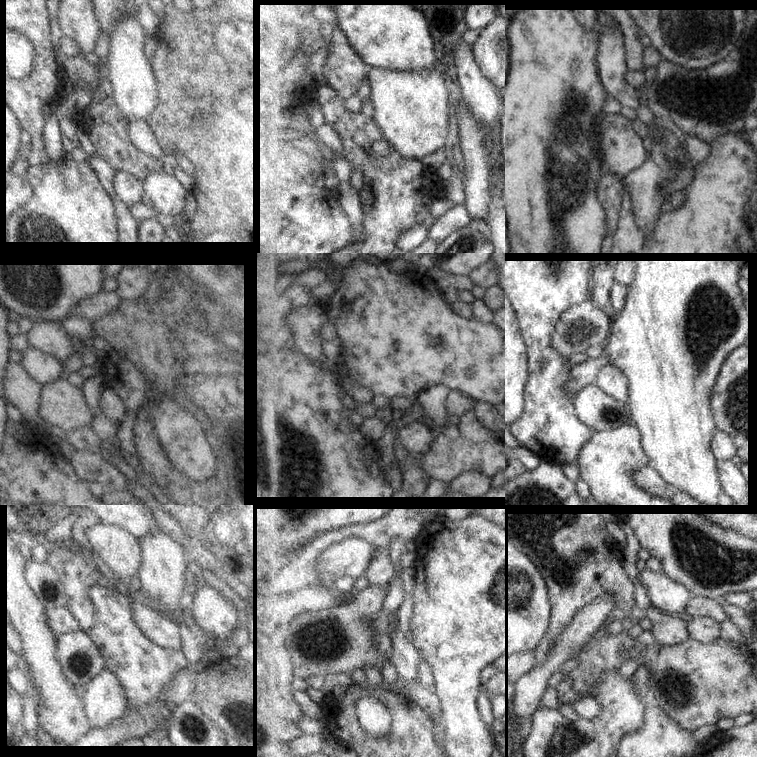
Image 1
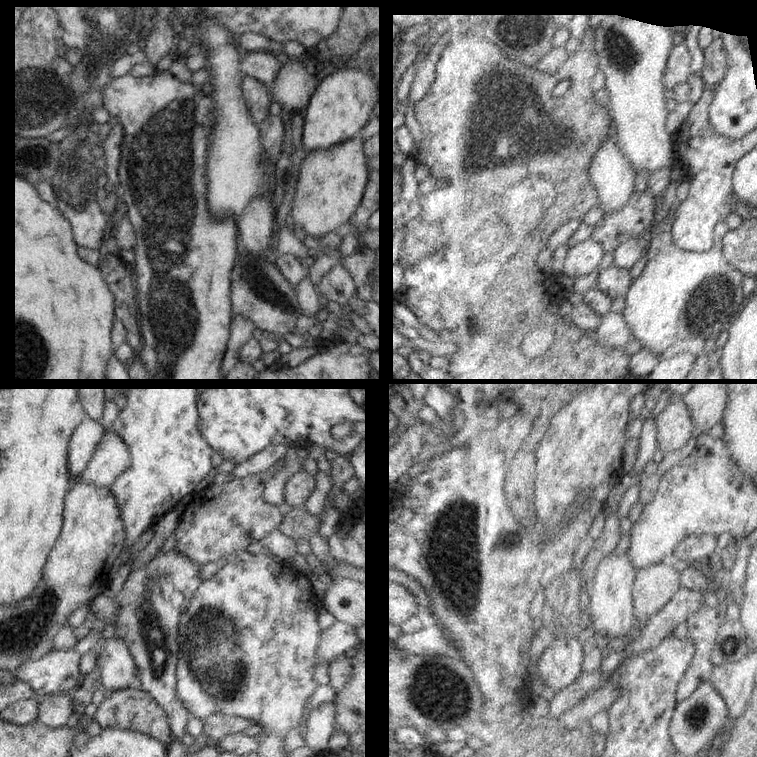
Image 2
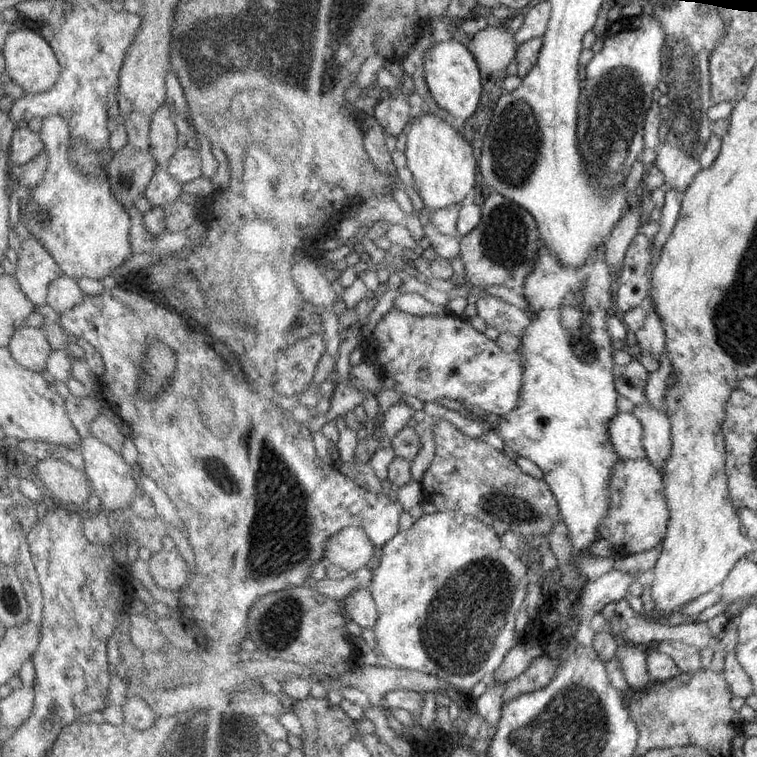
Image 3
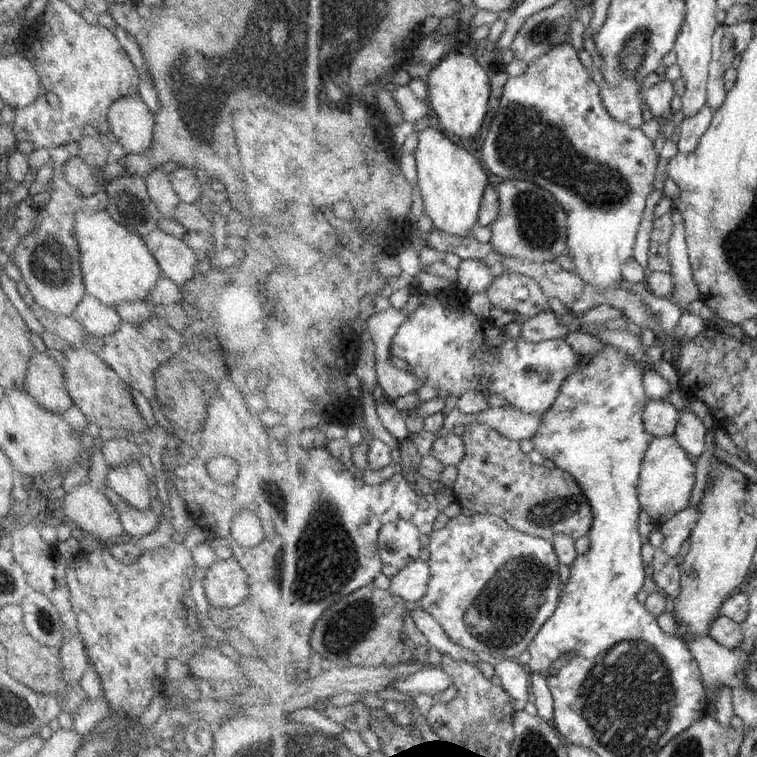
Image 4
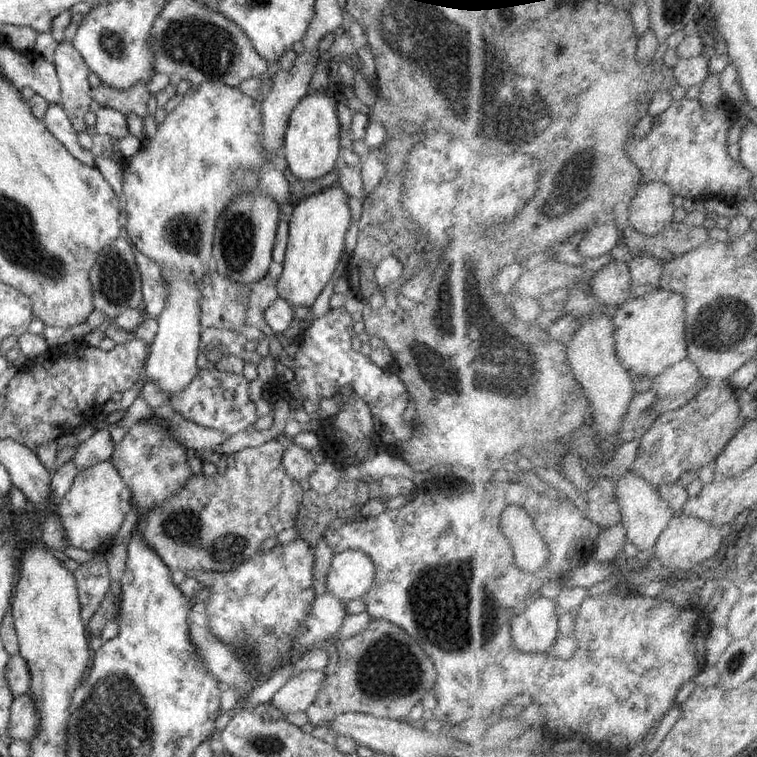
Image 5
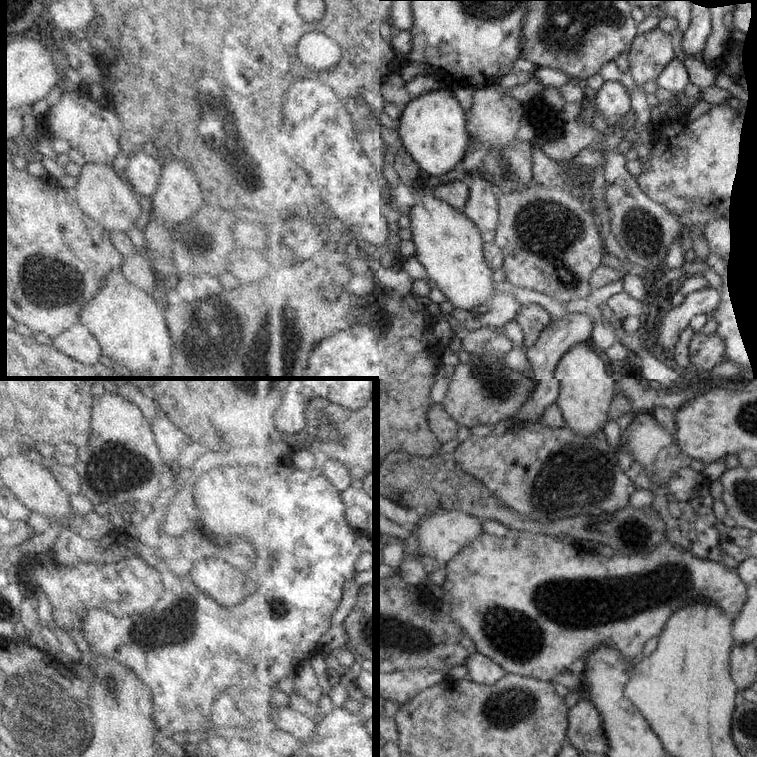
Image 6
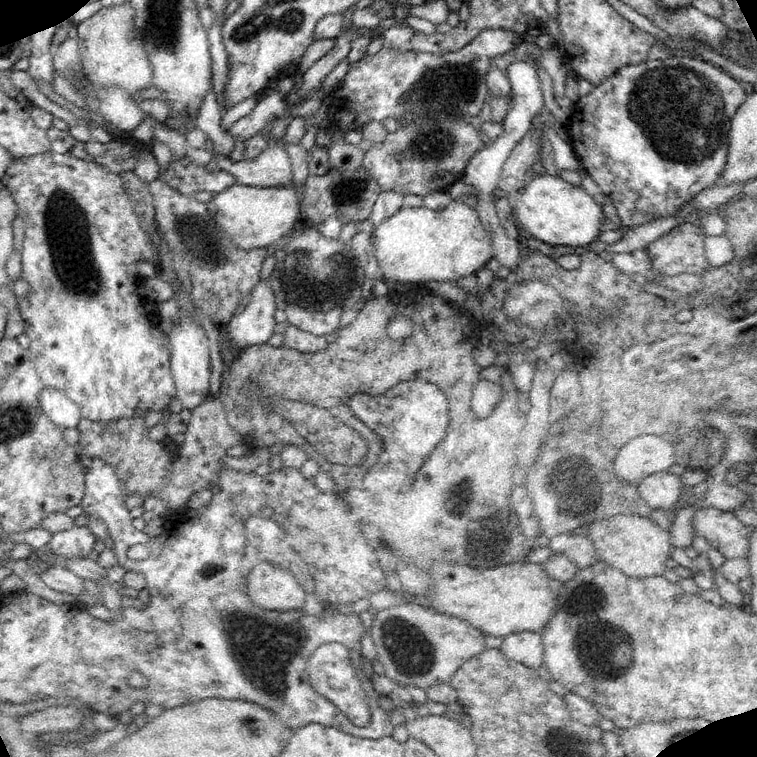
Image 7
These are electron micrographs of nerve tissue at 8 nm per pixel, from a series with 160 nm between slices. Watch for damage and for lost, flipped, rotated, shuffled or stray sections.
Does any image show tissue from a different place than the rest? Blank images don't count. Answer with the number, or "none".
none

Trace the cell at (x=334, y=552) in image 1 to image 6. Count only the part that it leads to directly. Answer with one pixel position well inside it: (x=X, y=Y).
(x=441, y=536)

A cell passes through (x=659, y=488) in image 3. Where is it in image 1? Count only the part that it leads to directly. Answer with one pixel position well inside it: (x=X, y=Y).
(x=712, y=561)

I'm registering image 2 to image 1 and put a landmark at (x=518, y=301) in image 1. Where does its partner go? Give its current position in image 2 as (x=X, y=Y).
(x=208, y=349)

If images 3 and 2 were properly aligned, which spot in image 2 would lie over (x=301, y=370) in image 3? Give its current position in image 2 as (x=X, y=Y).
(x=439, y=434)

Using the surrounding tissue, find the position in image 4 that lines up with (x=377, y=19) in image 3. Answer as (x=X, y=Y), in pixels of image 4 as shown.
(x=367, y=32)

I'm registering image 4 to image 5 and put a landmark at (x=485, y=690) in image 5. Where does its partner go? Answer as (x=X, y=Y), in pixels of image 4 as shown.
(x=274, y=643)

